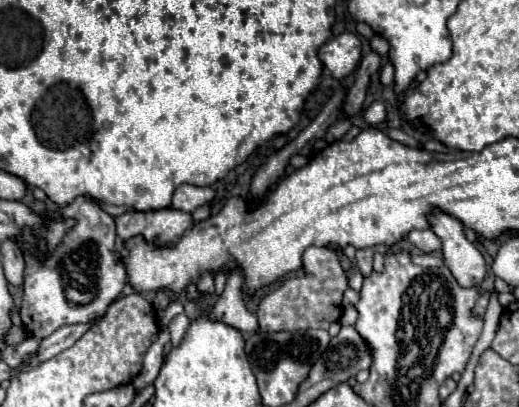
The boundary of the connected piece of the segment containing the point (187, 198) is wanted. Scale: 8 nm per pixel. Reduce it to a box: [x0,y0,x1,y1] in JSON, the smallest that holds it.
[172,185,214,213]

